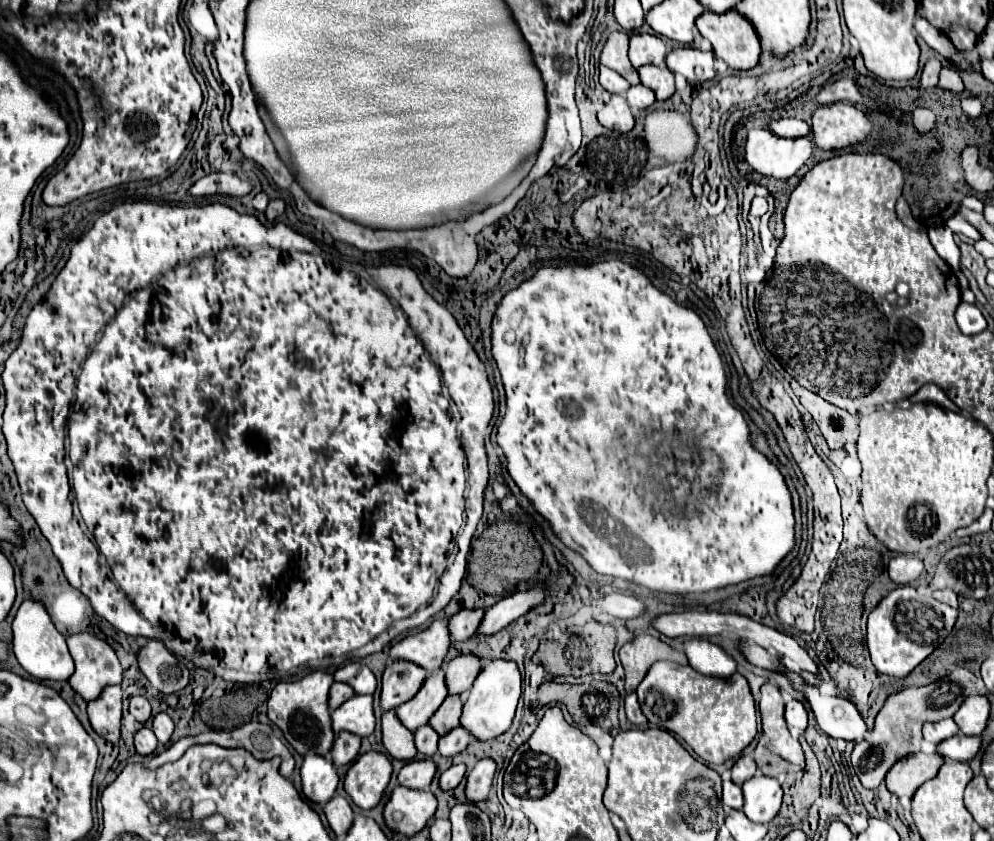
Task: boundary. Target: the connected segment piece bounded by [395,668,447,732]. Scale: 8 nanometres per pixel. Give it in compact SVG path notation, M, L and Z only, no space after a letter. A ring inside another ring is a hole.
M441 668L439 672L431 672L423 688L415 694L415 698L395 708L395 714L407 730L415 732L417 728L429 724L429 718L437 712L437 708L445 698L447 698L447 690L443 688L443 668Z

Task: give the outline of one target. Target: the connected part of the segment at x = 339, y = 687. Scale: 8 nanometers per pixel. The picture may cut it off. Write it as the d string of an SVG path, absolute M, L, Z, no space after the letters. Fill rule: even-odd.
M333 682L331 688L329 688L329 708L331 708L331 710L339 708L345 700L351 698L351 694L355 694L355 692L351 692L351 686L347 686L347 684L339 684L339 682Z

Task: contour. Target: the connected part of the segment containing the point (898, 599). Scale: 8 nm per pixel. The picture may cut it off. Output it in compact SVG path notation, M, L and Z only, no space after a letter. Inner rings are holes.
M901 586L887 594L867 620L867 650L873 666L887 676L903 678L919 666L953 630L957 610L937 602L931 596L921 596L913 586Z

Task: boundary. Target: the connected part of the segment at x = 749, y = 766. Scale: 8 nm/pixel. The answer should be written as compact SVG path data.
M741 756L741 758L733 764L733 768L731 768L731 780L733 780L737 786L741 786L745 780L753 778L755 772L757 772L757 766L755 766L753 758L751 758L751 756Z

